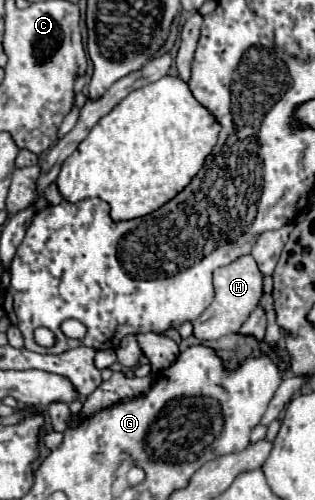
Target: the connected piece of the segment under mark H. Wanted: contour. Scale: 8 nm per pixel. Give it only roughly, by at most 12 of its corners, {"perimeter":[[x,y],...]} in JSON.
{"perimeter":[[251,255],[213,271],[199,341],[237,333],[263,295]]}

